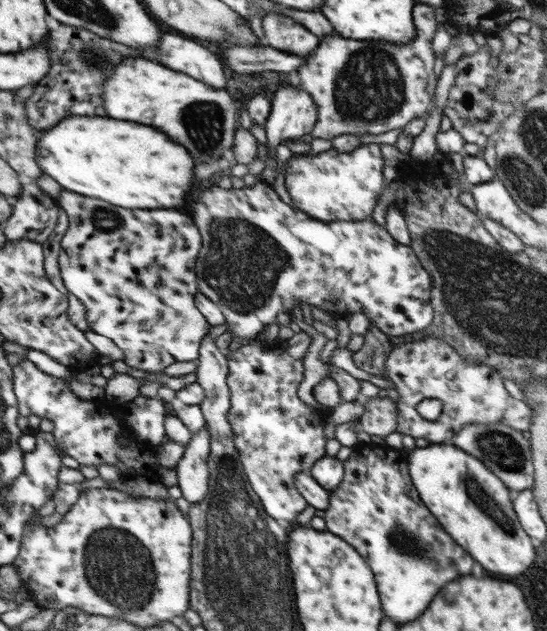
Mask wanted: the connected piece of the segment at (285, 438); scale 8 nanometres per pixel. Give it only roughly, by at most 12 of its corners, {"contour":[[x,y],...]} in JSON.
{"contour":[[254,341],[227,356],[239,461],[266,512],[307,507],[325,457],[301,361]]}

